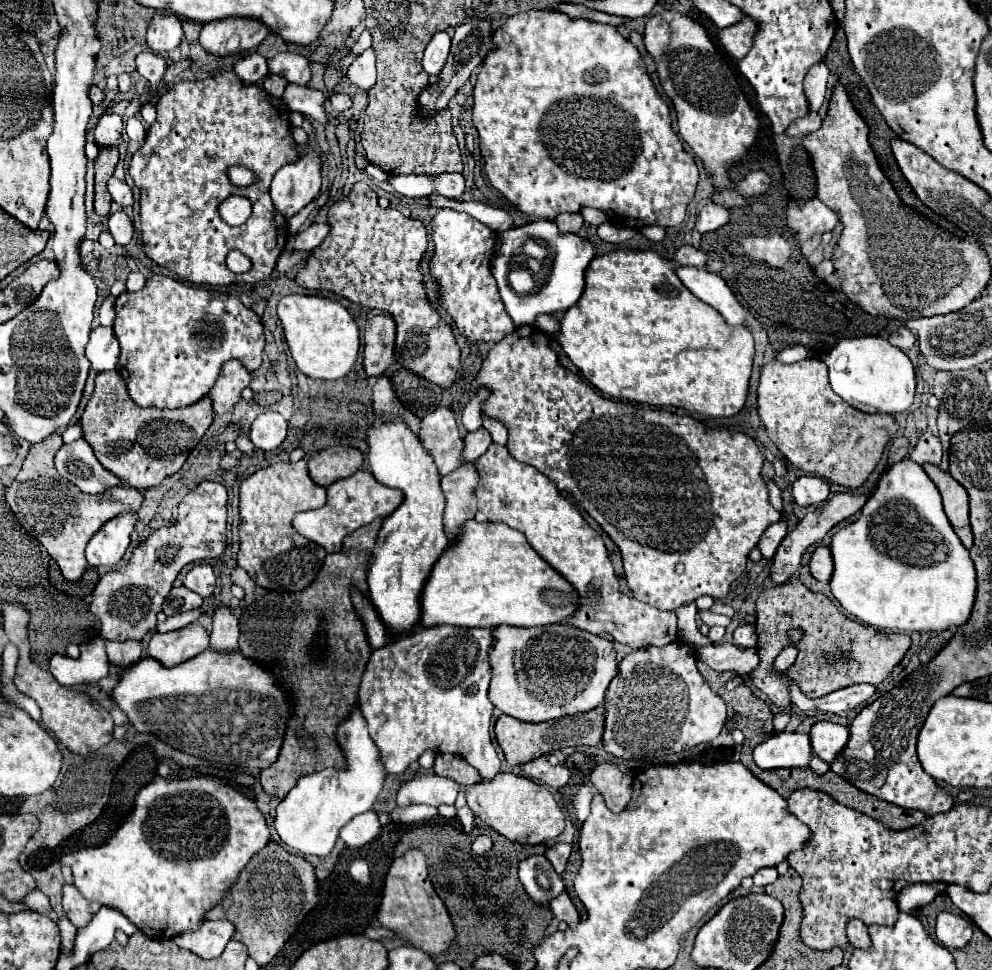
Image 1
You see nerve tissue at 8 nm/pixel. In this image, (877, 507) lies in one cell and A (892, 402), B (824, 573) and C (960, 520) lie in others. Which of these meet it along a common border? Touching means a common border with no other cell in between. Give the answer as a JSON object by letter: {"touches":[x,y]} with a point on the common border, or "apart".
{"A":"apart","B":{"touches":[833,562]},"C":{"touches":[943,508]}}

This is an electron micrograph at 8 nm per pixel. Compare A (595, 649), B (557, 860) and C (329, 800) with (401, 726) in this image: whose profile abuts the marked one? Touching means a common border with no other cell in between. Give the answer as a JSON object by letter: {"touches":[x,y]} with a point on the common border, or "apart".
{"A":{"touches":[490,670]},"B":"apart","C":{"touches":[373,741]}}

